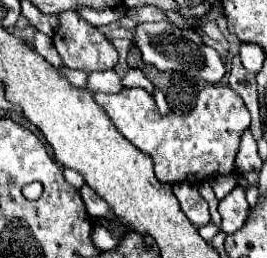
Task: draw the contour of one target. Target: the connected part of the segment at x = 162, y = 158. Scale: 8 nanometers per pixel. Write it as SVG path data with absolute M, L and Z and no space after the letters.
M221 85L203 88L191 113L169 113L167 117L157 113L155 101L145 89L123 89L117 95L95 93L93 97L99 105L105 107L121 135L127 137L141 153L151 157L159 183L189 181L199 185L217 173L225 175L233 171L241 135L245 129L249 129L249 111L245 103L241 103L241 97L233 95L229 87Z

